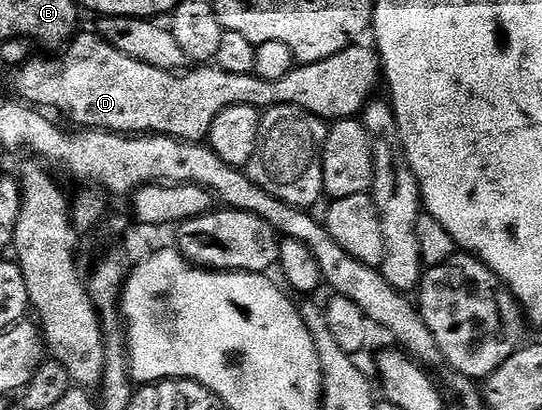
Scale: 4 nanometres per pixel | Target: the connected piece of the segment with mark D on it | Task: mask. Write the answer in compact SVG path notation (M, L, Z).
M93 31L78 32L68 42L65 51L61 61L30 59L20 66L16 70L16 96L34 107L50 105L61 113L69 113L77 127L108 129L111 133L126 135L160 135L198 143L208 138L211 123L215 123L215 115L232 105L249 105L258 111L274 109L277 105L298 105L329 123L338 119L356 118L374 100L376 93L373 92L376 91L377 84L380 86L383 81L381 57L376 48L369 46L368 49L365 43L352 45L350 49L339 51L339 55L328 57L319 63L298 64L287 75L283 75L283 79L274 81L259 79L256 73L231 75L231 71L223 71L213 63L201 63L180 72L161 70L125 55Z

